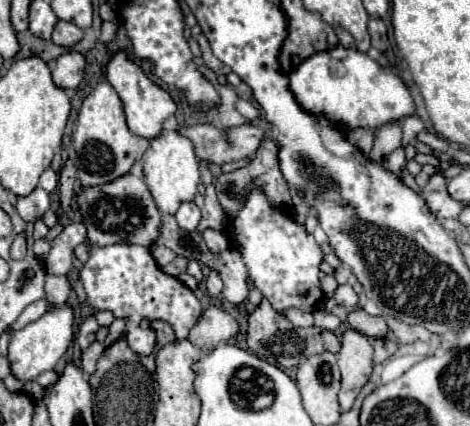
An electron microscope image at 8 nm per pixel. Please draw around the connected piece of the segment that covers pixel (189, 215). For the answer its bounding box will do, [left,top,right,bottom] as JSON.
[176,202,200,232]

